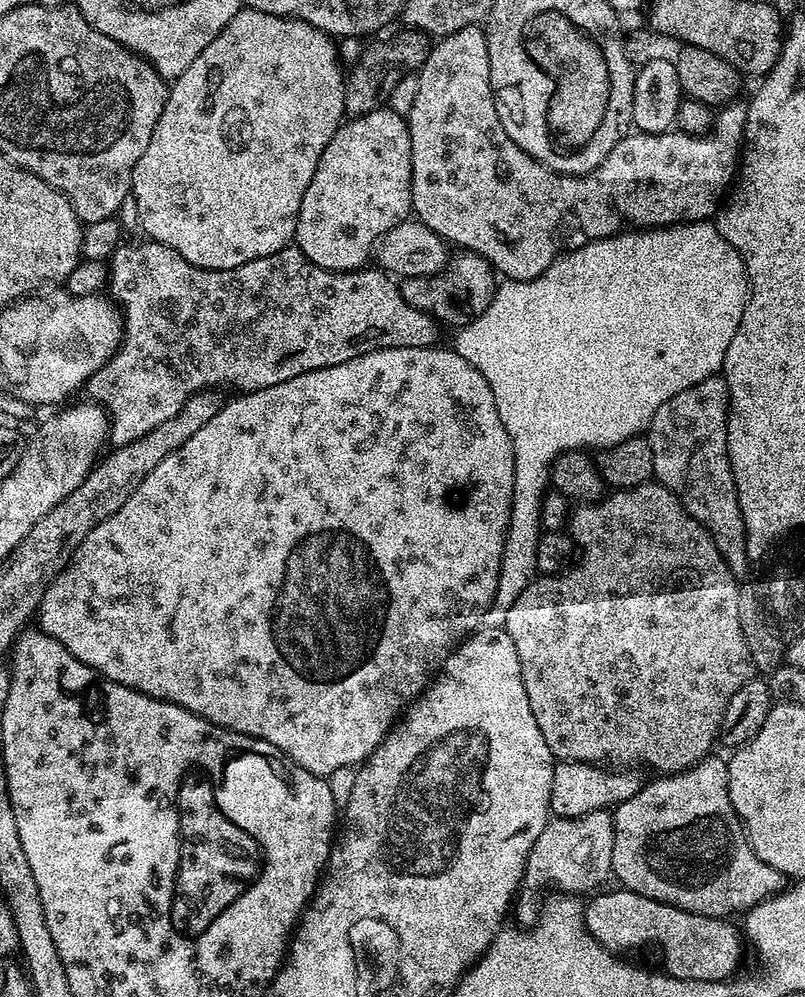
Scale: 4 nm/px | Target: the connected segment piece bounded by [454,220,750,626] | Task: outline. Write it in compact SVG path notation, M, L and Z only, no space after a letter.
M696 220L690 223L670 224L662 228L625 230L604 239L596 239L586 246L574 249L573 252L565 252L538 278L533 280L505 279L493 292L492 300L486 306L486 310L482 310L478 318L474 318L457 331L460 333L456 336L454 350L462 358L466 358L470 366L480 371L482 378L486 378L494 394L494 406L498 406L498 418L502 418L502 426L506 426L506 434L514 450L512 509L504 539L498 590L492 609L488 611L486 617L489 625L504 625L506 614L510 614L510 606L518 602L518 594L522 594L522 590L526 590L528 583L537 575L538 538L542 531L540 510L546 489L550 484L552 463L562 452L609 448L618 442L624 442L626 438L641 435L663 402L668 401L674 394L681 393L682 390L704 381L708 376L717 375L723 369L726 349L730 346L730 341L741 324L749 291L748 272L745 270L744 259L734 249L734 246L722 237L713 221Z

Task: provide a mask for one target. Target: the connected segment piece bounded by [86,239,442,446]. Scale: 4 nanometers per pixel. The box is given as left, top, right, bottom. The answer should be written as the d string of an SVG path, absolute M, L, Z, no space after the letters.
M145 239L144 244L128 245L121 243L108 264L108 287L111 299L115 300L124 317L124 339L120 341L120 348L108 359L101 368L88 380L86 392L93 401L104 405L105 412L110 417L110 440L113 445L129 444L142 434L150 434L154 426L162 426L166 418L174 418L178 410L194 394L219 389L219 384L229 384L232 388L240 388L241 393L253 392L266 386L278 386L278 382L286 382L298 374L306 374L315 368L325 368L346 362L355 356L373 352L379 348L430 348L441 343L441 325L428 312L418 310L402 298L399 283L389 273L377 270L372 266L365 266L355 272L331 272L306 258L306 254L298 247L289 246L270 254L266 258L258 258L246 262L242 266L234 266L230 270L214 270L213 268L199 268L174 249L167 248L157 240Z

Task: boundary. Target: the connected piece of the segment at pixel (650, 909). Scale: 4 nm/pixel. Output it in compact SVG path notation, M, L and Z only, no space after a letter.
M623 886L617 889L617 892L601 891L596 894L601 894L601 896L593 895L591 897L593 900L589 899L584 909L586 926L602 947L609 948L611 952L617 954L628 954L624 952L632 952L635 948L648 948L651 944L657 944L660 947L660 956L664 959L663 971L667 975L683 980L726 980L739 969L736 967L739 966L740 959L744 956L744 948L746 952L746 940L741 929L737 925L736 928L732 925L731 919L694 914L673 904L646 898Z

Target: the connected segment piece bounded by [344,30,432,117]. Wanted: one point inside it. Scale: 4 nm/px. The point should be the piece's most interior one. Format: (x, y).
(370, 80)

